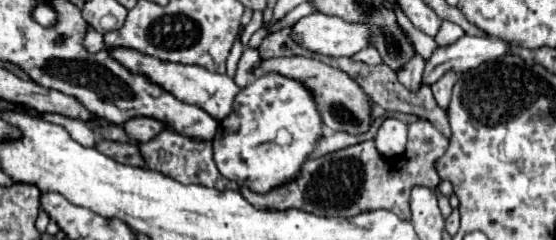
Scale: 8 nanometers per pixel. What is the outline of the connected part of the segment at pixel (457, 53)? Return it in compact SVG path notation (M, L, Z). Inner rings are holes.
M463 36L449 46L437 46L431 58L425 64L423 84L435 84L443 74L455 72L463 74L467 70L477 68L487 60L495 60L497 56L507 52L507 42L499 38L479 38L479 36Z

